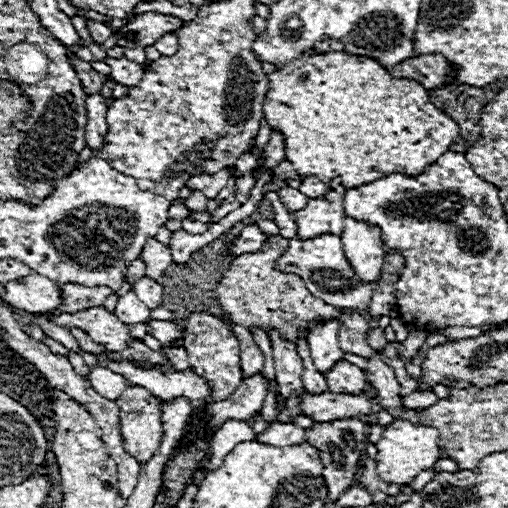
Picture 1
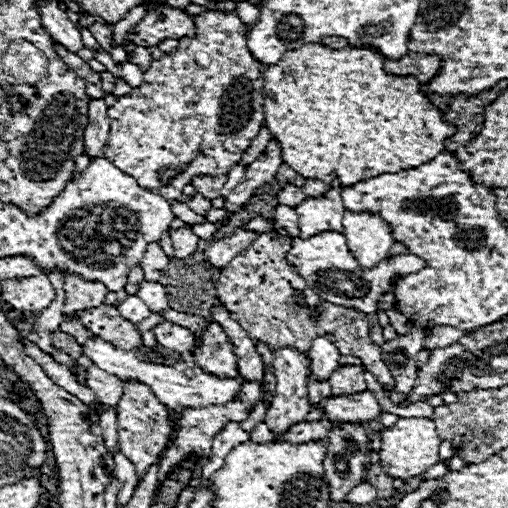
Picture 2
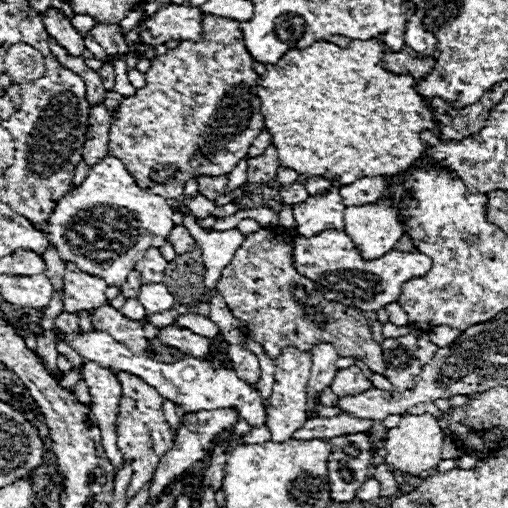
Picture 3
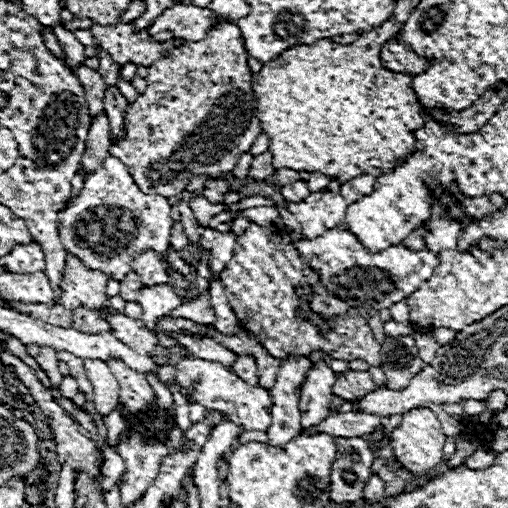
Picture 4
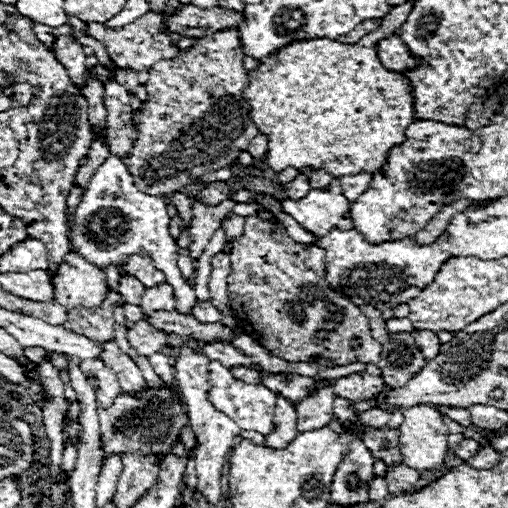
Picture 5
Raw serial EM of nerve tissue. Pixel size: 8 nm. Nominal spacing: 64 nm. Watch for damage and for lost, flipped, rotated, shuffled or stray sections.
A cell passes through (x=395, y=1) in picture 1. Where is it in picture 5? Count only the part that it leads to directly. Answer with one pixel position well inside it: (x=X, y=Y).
(x=283, y=4)

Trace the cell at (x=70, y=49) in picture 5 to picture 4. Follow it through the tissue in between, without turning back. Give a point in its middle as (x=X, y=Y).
(x=74, y=50)

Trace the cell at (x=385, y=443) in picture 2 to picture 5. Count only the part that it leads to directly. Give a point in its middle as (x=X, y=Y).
(x=424, y=438)

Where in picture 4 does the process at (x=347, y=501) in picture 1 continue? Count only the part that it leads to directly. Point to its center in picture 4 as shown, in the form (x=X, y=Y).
(x=375, y=489)

